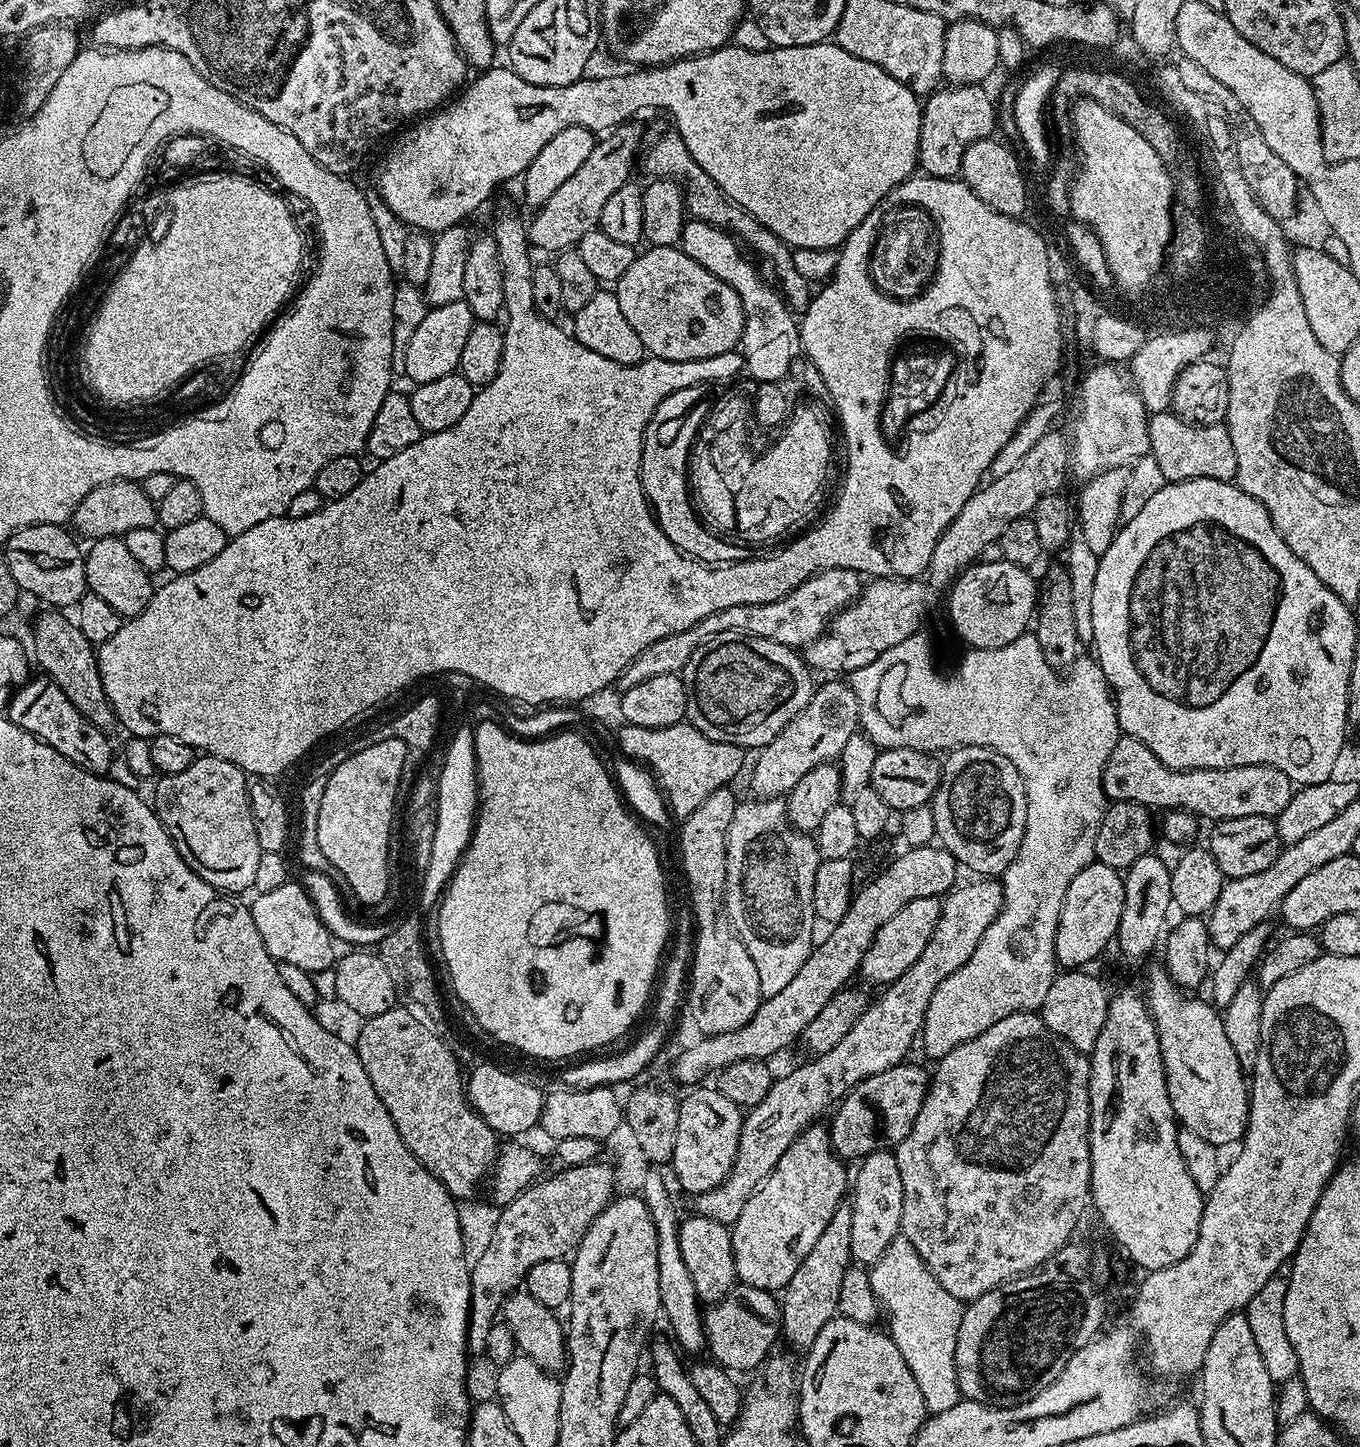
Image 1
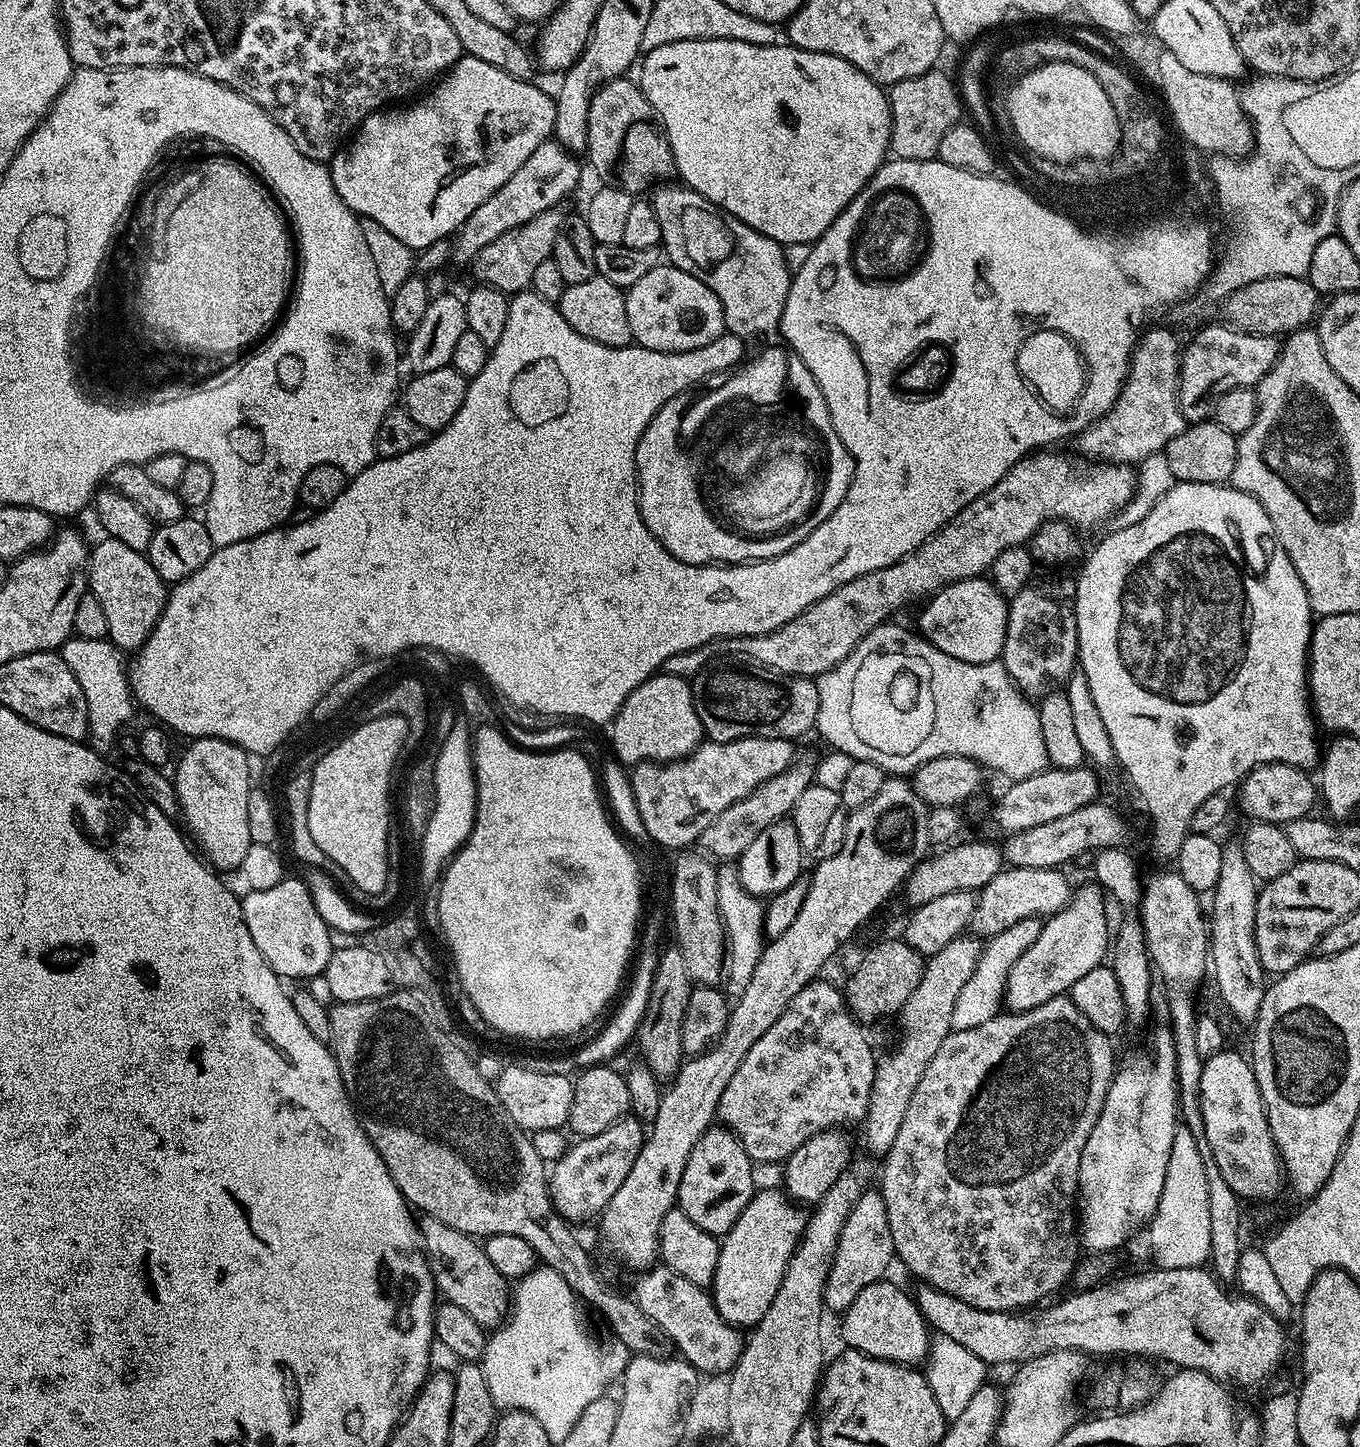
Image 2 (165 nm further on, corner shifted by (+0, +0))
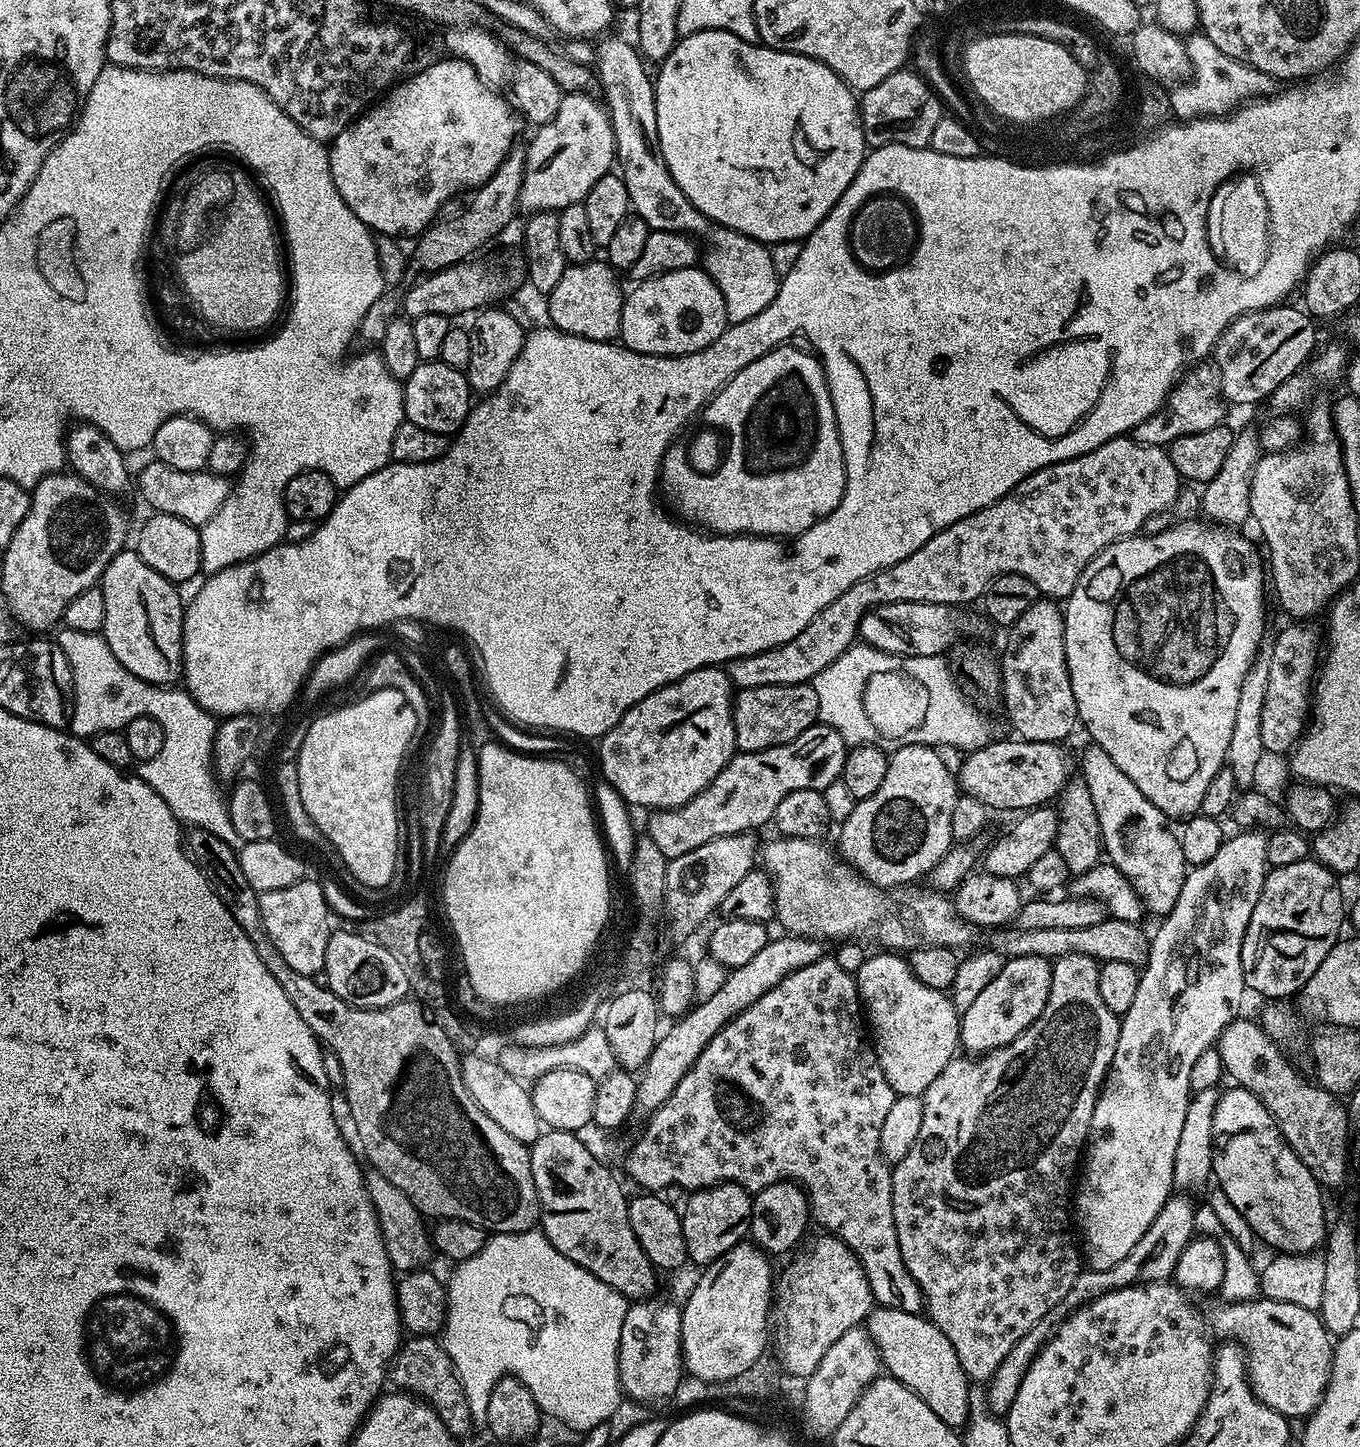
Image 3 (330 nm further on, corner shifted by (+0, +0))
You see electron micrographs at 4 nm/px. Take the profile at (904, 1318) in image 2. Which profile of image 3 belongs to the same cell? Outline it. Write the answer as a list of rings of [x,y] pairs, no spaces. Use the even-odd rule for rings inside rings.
[[[873,1307],[868,1313],[866,1327],[880,1351],[880,1363],[887,1375],[914,1390],[914,1394],[918,1394],[918,1398],[922,1398],[922,1402],[926,1402],[926,1406],[930,1406],[946,1426],[963,1429],[968,1423],[970,1381],[962,1370],[962,1362],[958,1362],[954,1346],[950,1346],[950,1338],[946,1338],[946,1334],[942,1334],[927,1315],[897,1308]]]

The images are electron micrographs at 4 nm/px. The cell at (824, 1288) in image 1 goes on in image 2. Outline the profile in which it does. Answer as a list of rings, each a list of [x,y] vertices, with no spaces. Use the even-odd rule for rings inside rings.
[[[975,935],[954,938],[943,950],[938,950],[938,954],[925,959],[920,983],[900,1008],[900,1041],[876,1061],[870,1106],[862,1121],[864,1144],[877,1158],[887,1156],[890,1146],[894,1146],[902,1118],[906,1118],[906,1109],[910,1107],[910,1098],[914,1098],[914,1090],[926,1066],[930,1066],[930,1058],[938,1054],[938,1046],[942,1046],[954,1031],[954,1002],[958,1002],[958,994],[962,994],[962,986],[970,982],[970,974],[974,974],[978,966],[981,951],[981,941]]]

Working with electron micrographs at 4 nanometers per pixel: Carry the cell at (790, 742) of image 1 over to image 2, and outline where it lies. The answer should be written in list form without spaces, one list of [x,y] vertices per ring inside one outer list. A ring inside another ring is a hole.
[[[793,763],[791,768],[770,778],[770,782],[758,786],[758,790],[754,790],[746,798],[734,802],[730,810],[722,810],[722,814],[718,814],[718,818],[714,818],[714,822],[706,826],[706,830],[702,830],[698,841],[699,847],[709,857],[717,861],[724,860],[720,862],[732,862],[739,858],[746,850],[746,846],[750,846],[750,842],[754,842],[754,838],[758,838],[758,834],[766,830],[766,826],[785,819],[798,802],[798,798],[801,798],[802,792],[814,784],[813,765],[800,763]]]

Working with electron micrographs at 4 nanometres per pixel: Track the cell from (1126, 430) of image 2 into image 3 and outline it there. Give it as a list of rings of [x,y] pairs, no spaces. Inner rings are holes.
[[[1215,363],[1194,364],[1172,387],[1171,394],[1164,399],[1164,407],[1132,429],[1130,435],[1139,444],[1163,448],[1186,434],[1202,434],[1202,430],[1221,427],[1225,423],[1224,408],[1226,401],[1222,395],[1220,372]]]

